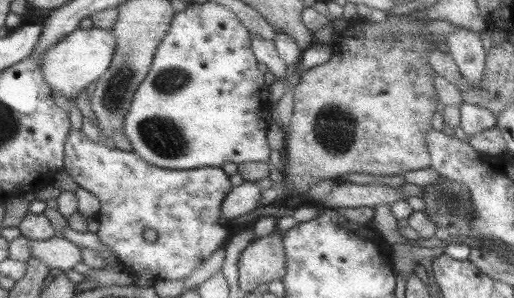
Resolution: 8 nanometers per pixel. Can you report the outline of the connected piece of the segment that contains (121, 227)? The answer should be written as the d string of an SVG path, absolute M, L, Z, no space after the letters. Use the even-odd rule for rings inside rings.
M71 129L67 138L65 167L80 188L93 192L99 198L102 206L96 218L100 222L97 231L100 241L119 256L119 263L125 265L133 276L147 269L155 280L189 278L205 260L227 243L232 234L228 224L219 224L219 218L223 217L223 203L234 188L229 174L223 168L159 168L145 162L133 151L117 150L116 147L109 148L102 142L93 142L82 129ZM153 229L157 232L157 239L151 241L146 232Z

